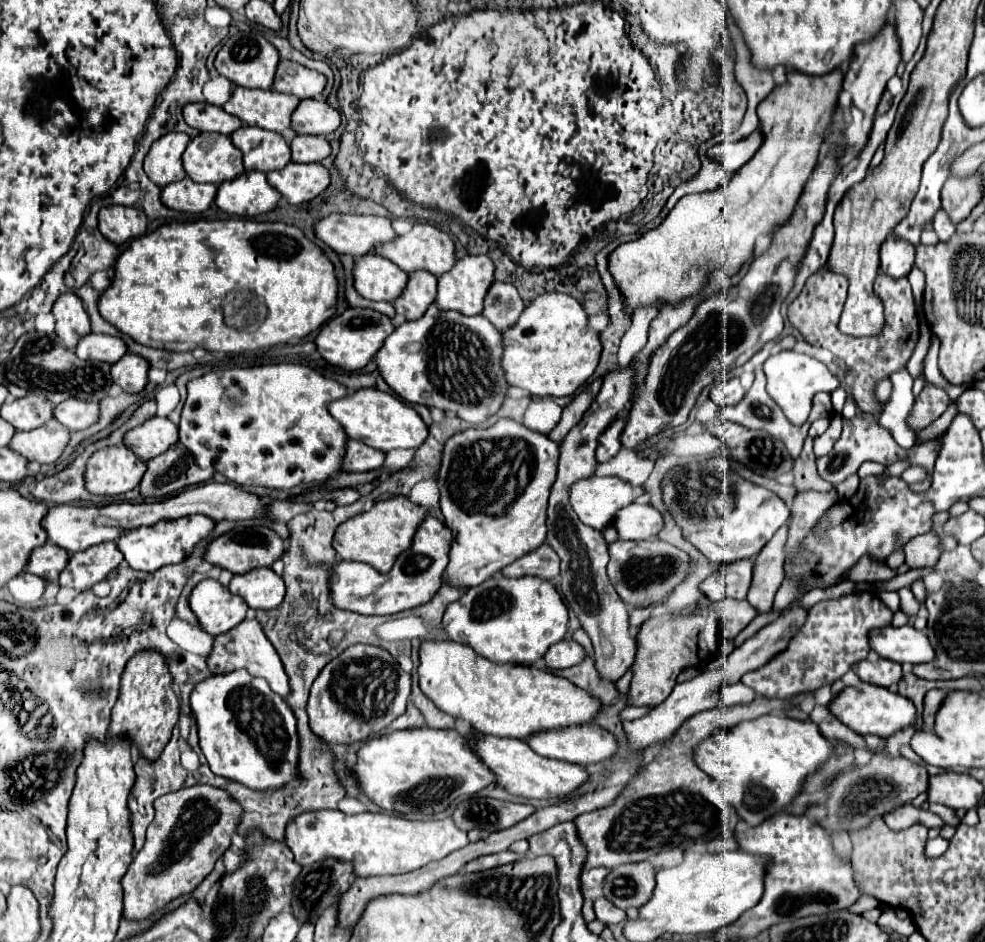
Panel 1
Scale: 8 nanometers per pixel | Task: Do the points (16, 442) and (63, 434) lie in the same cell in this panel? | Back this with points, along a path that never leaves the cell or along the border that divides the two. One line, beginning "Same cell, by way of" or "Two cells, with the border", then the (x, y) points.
Same cell, by way of (39, 441)

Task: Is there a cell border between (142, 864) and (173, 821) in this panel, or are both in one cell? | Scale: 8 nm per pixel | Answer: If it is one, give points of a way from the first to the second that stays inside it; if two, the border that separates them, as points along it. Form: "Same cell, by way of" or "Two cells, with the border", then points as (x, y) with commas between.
Same cell, by way of (156, 840)

